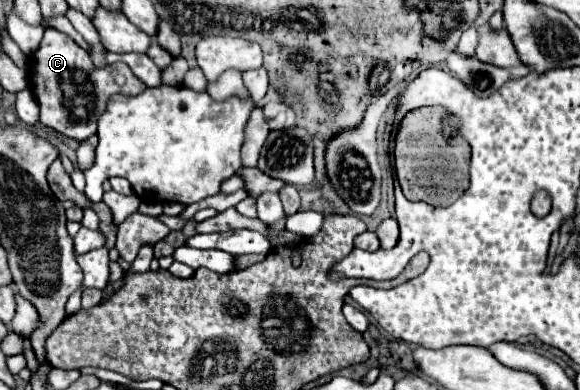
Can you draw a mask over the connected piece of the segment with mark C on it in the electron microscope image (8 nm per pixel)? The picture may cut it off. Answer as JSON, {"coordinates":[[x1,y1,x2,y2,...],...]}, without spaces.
{"coordinates":[[45,29,39,49,29,59,29,81,41,105,41,123,77,141,85,141,97,133,99,115,103,115,111,95,139,95,147,89,147,85,133,75,127,63,119,61,105,69,97,69,91,63,89,53,57,29]]}

